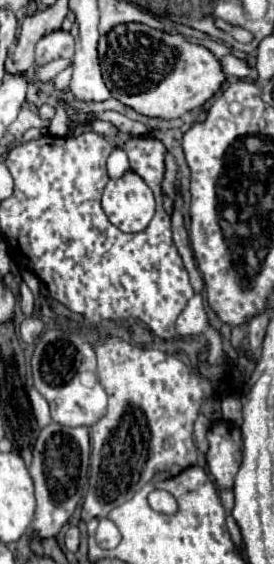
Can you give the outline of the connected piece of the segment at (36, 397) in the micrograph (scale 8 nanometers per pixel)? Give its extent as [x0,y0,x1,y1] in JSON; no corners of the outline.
[30,390,52,428]

